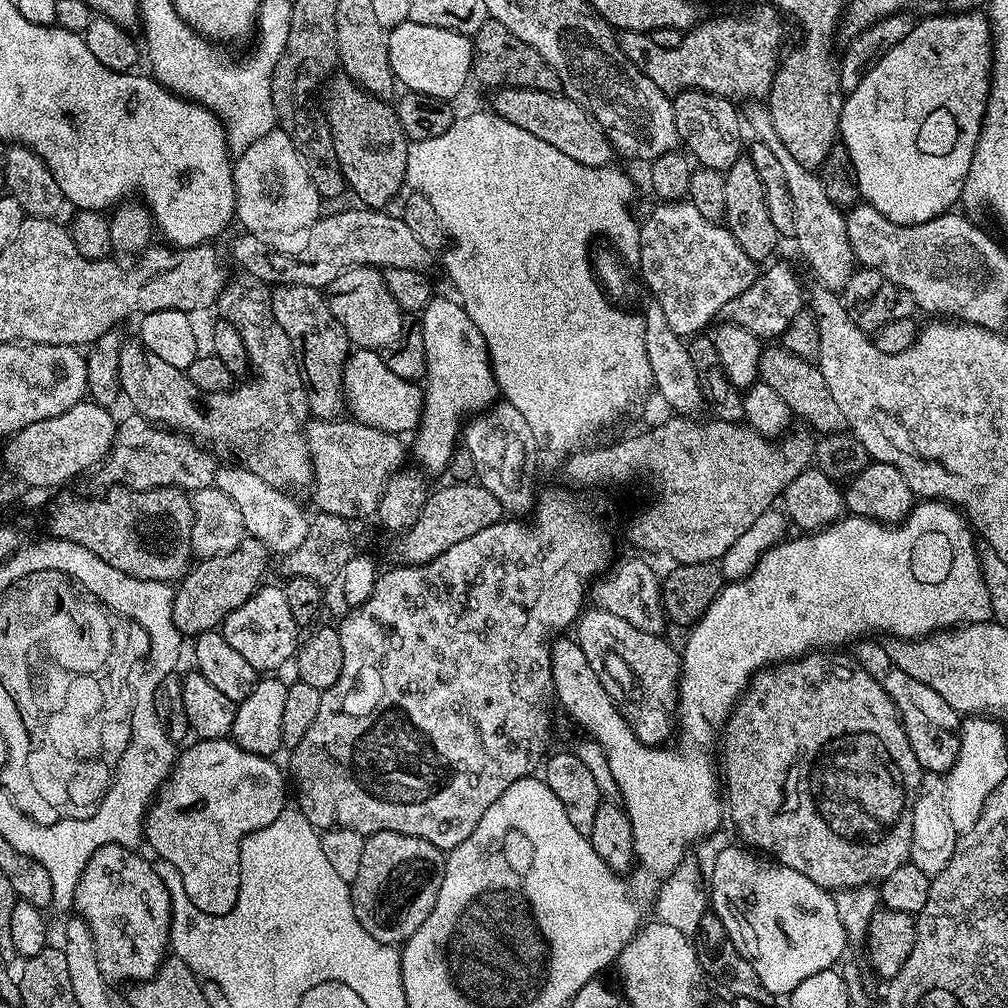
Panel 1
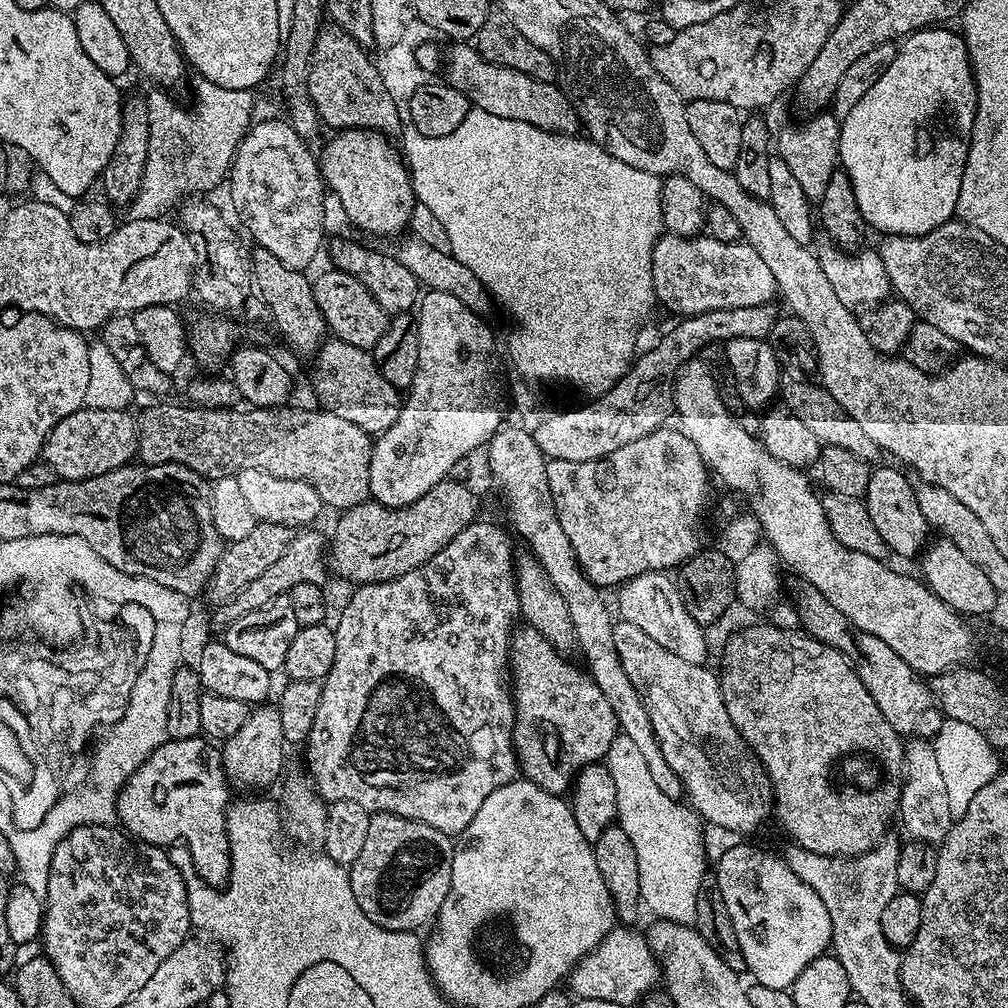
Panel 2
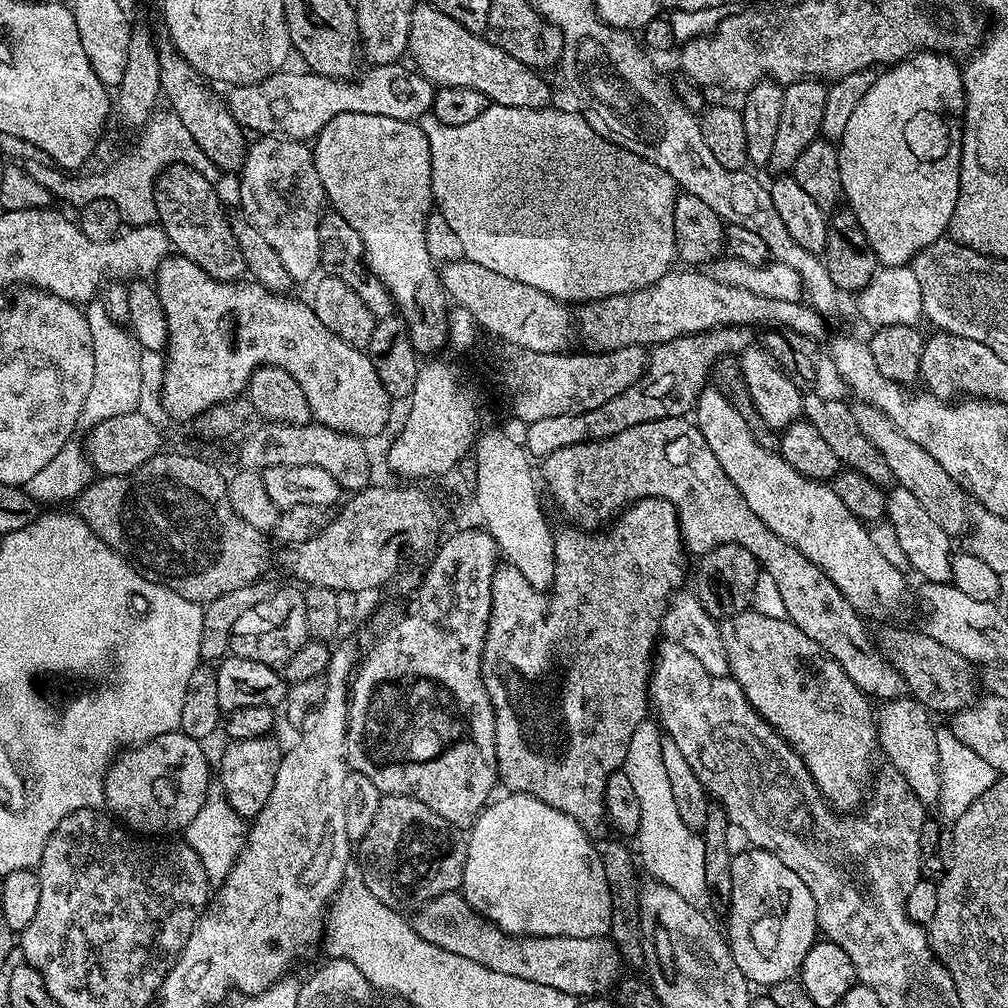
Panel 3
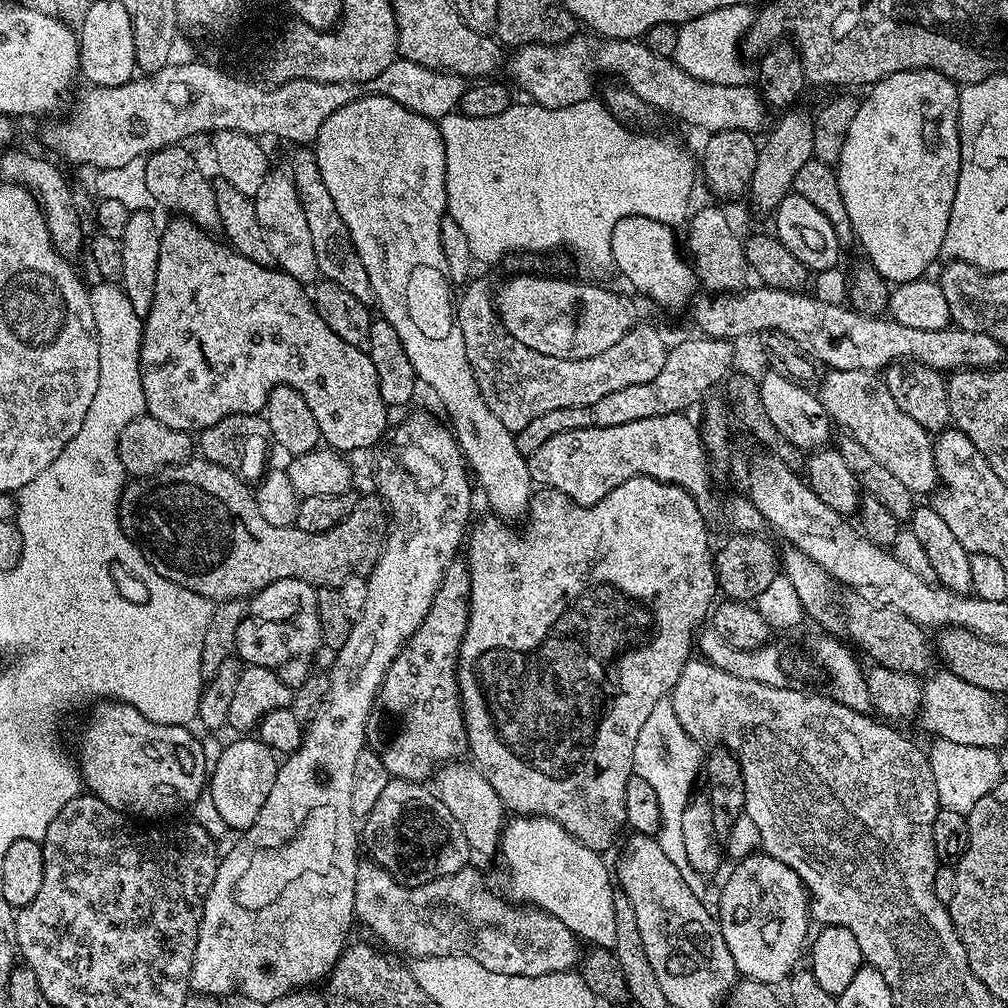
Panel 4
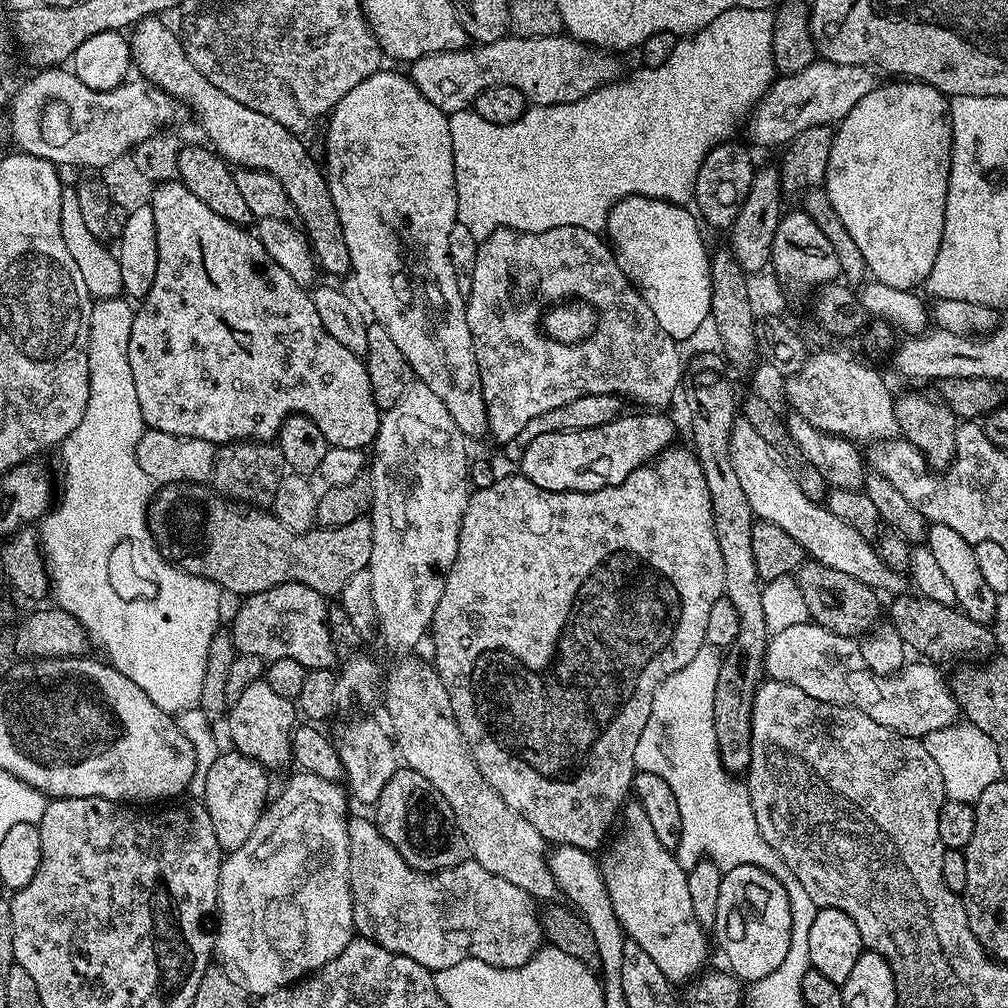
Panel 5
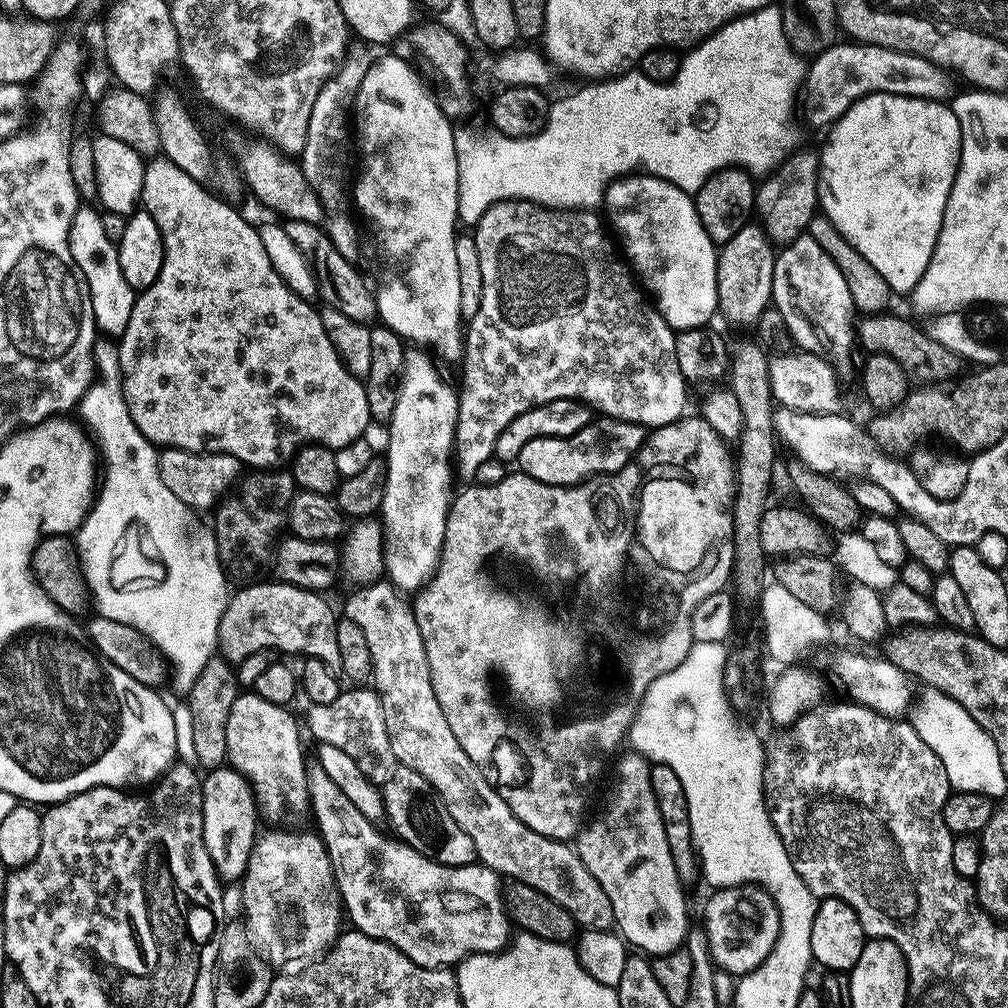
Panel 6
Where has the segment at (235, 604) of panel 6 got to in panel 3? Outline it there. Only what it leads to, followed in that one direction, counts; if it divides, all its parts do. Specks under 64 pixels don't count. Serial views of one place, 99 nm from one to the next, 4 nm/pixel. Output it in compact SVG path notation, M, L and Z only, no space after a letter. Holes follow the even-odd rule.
M299 587L296 588L273 591L270 598L259 600L253 608L246 610L246 614L242 614L242 618L238 618L238 622L234 622L231 655L250 658L277 670L283 669L284 663L294 654L294 650L307 644L310 639L304 592Z

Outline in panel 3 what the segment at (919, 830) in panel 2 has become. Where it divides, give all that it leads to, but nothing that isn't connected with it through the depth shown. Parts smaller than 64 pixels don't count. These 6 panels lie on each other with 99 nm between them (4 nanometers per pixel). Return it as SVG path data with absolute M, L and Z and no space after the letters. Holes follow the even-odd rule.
M911 698L885 700L875 713L878 748L888 755L893 769L908 783L912 793L926 806L932 806L940 798L940 767L938 766L937 725L932 724L933 713Z

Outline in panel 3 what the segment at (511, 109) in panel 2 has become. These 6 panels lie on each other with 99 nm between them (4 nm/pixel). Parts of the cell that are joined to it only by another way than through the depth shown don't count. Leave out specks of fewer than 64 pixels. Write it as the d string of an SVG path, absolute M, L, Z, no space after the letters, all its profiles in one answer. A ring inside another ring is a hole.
M426 2L417 3L412 12L407 55L412 56L415 71L436 88L466 86L466 90L478 90L485 101L494 104L515 108L549 107L552 88L537 69L518 62L518 58L510 58L506 50L494 46L483 35L466 30Z

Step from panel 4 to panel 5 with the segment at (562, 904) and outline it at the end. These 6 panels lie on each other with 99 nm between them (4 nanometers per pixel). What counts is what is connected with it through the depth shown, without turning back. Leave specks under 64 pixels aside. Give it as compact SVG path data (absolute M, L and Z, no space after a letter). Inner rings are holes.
M567 846L557 847L553 852L556 853L548 856L548 864L552 867L557 889L569 900L565 901L577 915L584 919L586 926L590 926L591 932L594 933L594 942L598 942L602 983L610 994L622 994L622 950L626 937L623 926L614 914L614 906L610 902L610 894L600 873L597 857L593 853Z

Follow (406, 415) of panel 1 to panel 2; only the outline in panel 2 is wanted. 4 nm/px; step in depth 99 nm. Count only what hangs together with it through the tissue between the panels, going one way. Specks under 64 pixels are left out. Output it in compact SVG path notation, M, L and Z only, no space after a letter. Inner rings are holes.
M328 338L320 345L314 363L316 369L312 372L312 388L320 399L317 400L319 407L324 411L338 414L338 418L346 418L346 422L354 422L354 426L369 434L390 430L390 426L398 422L401 389L390 386L390 382L382 378L371 351L350 346L350 342Z

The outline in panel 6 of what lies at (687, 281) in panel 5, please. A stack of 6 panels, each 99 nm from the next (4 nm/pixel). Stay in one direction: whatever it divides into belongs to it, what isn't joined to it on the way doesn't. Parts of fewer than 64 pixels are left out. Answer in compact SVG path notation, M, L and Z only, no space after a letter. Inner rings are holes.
M633 174L613 180L602 208L608 211L607 223L610 228L612 223L611 231L614 236L616 231L618 244L620 239L623 259L642 284L644 279L643 287L665 322L676 332L705 327L707 320L718 312L718 248L698 218L695 199L657 176Z

